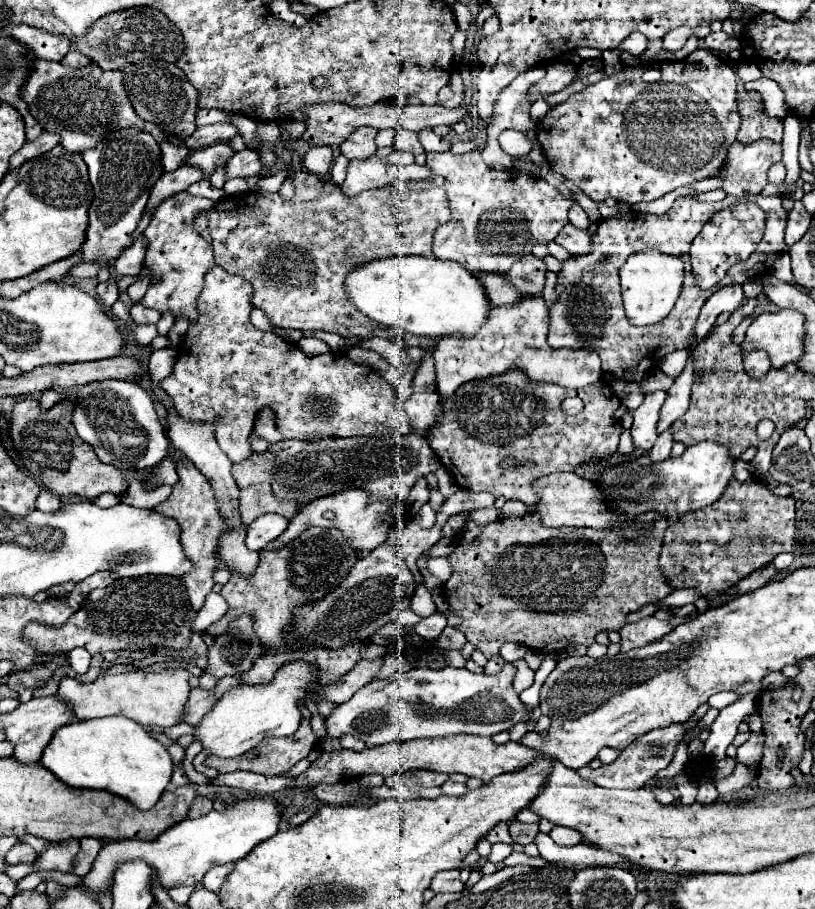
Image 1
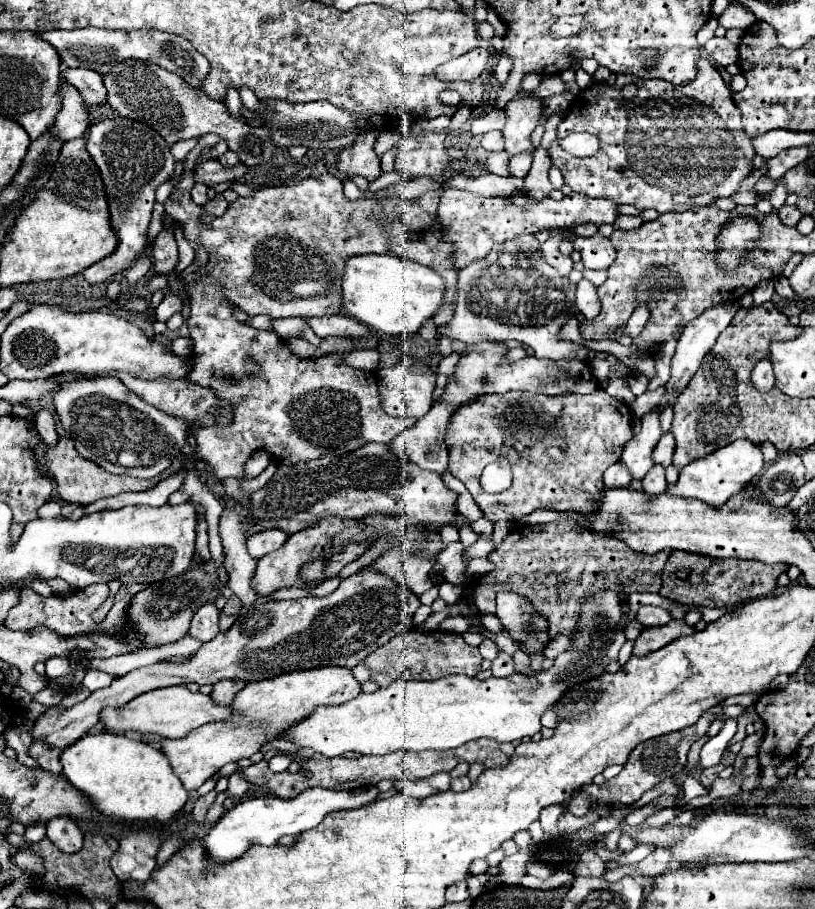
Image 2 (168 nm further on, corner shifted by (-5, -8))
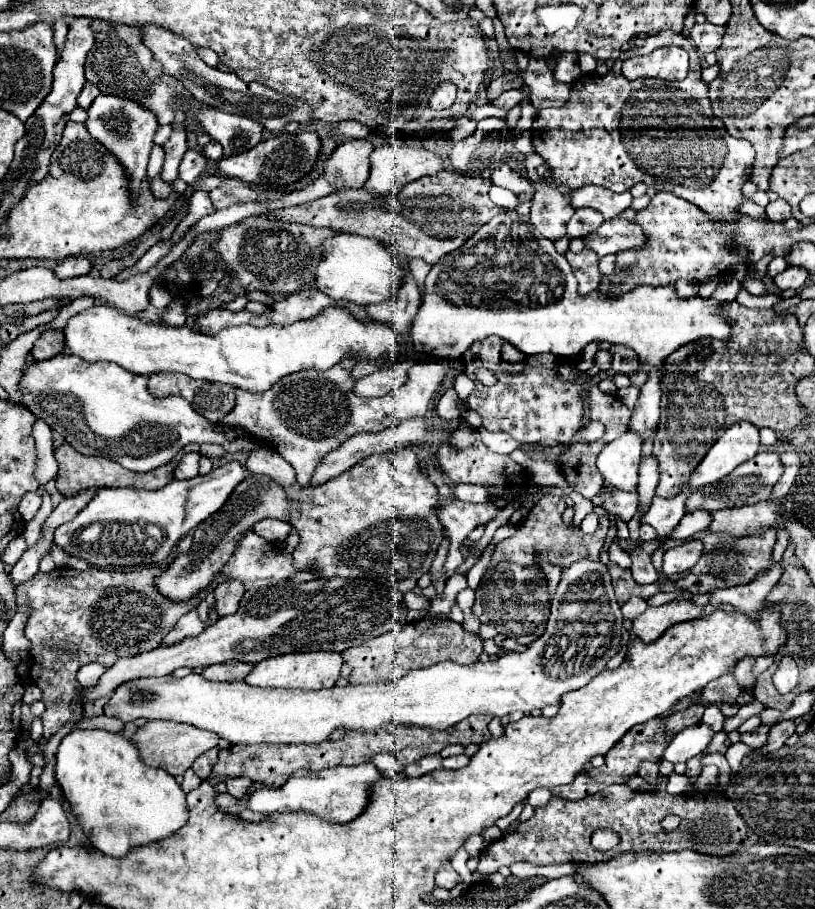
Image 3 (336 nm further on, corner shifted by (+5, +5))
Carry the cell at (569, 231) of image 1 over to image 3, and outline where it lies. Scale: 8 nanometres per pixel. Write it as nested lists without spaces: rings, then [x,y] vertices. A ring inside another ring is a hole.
[[[617,218],[615,222],[603,222],[603,226],[585,240],[587,246],[597,250],[599,256],[617,254],[621,250],[639,250],[647,244],[645,230],[625,218]]]

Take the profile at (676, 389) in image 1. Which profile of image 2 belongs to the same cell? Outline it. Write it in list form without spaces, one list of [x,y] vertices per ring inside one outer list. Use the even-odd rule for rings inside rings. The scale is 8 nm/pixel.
[[[663,433],[655,451],[653,451],[653,461],[655,463],[661,463],[663,467],[669,467],[671,465],[671,457],[673,457],[673,449],[675,449],[675,439],[669,433]]]

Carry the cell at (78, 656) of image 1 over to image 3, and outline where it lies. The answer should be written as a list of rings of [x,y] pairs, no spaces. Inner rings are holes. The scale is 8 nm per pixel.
[[[87,664],[87,666],[83,666],[83,668],[77,672],[77,682],[79,682],[83,688],[91,688],[91,686],[95,686],[95,682],[99,682],[99,678],[103,676],[103,672],[105,672],[105,666]]]

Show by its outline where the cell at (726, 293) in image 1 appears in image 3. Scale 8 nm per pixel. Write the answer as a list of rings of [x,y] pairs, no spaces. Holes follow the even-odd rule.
[[[653,368],[649,372],[647,384],[641,388],[641,396],[635,404],[633,416],[629,420],[629,430],[639,434],[641,442],[647,442],[651,438],[651,432],[659,424],[659,402],[661,402],[661,390],[659,390],[659,368]]]

